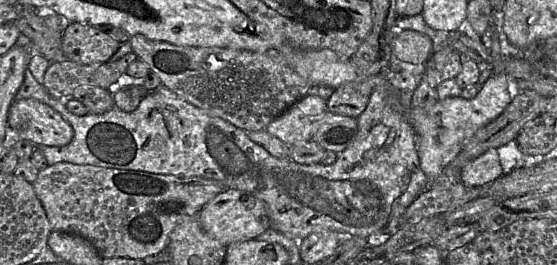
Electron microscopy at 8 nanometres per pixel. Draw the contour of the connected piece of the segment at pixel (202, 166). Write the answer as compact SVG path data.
M33 52L24 81L16 94L20 97L32 97L49 105L73 128L74 136L65 146L36 146L43 152L48 166L67 162L215 180L225 189L241 190L261 200L267 210L270 228L297 241L320 231L348 233L361 238L368 238L373 234L393 235L401 226L401 218L406 209L429 186L429 178L420 168L416 136L407 118L412 94L425 75L425 63L403 62L398 71L386 71L380 77L382 82L373 90L365 110L357 119L355 138L344 151L338 153L337 160L331 165L305 165L291 159L275 158L262 146L253 142L243 129L191 104L164 85L145 96L132 112L124 112L114 106L102 114L75 115L67 109L67 102L75 98L54 98L43 86L45 73L50 65L51 62L45 57Z

